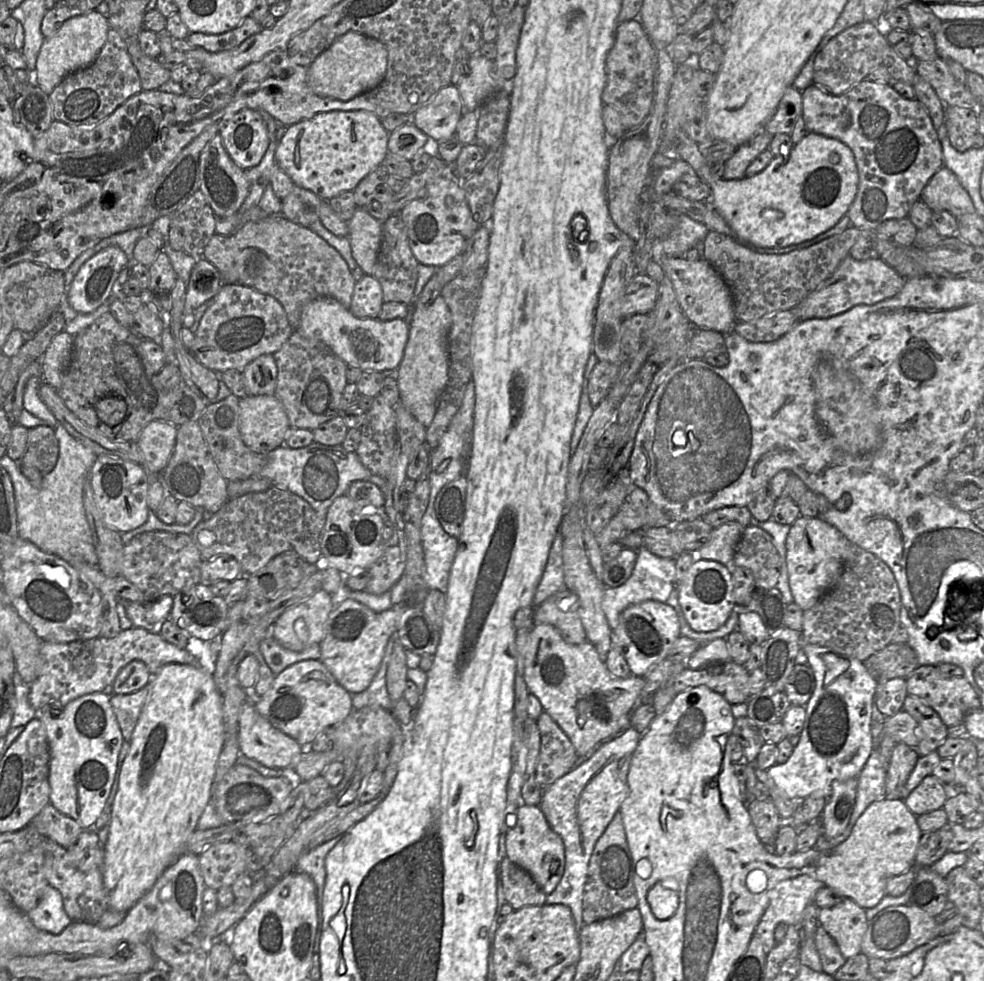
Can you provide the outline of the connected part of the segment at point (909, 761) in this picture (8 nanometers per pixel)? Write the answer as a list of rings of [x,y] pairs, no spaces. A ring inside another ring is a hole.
[[[904,743],[895,744],[886,773],[886,798],[900,799],[901,789],[906,784],[919,758],[916,750]]]

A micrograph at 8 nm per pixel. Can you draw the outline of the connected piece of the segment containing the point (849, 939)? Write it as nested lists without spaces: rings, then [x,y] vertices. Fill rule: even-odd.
[[[844,898],[831,908],[818,910],[818,925],[833,938],[845,959],[861,952],[861,943],[868,927],[865,909]]]

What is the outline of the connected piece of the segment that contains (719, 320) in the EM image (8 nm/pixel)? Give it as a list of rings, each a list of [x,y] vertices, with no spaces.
[[[663,255],[658,263],[671,280],[681,310],[690,323],[700,329],[722,334],[731,333],[736,324],[733,298],[729,287],[706,260],[688,261],[684,258]]]

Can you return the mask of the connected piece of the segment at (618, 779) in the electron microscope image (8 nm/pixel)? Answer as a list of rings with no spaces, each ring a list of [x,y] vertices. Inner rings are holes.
[[[628,727],[601,743],[587,757],[581,757],[575,767],[554,783],[543,787],[539,807],[551,828],[561,837],[565,849],[563,875],[554,891],[546,895],[545,904],[569,907],[577,930],[584,925],[583,895],[590,857],[596,842],[629,794],[627,774],[641,735],[635,728]]]

